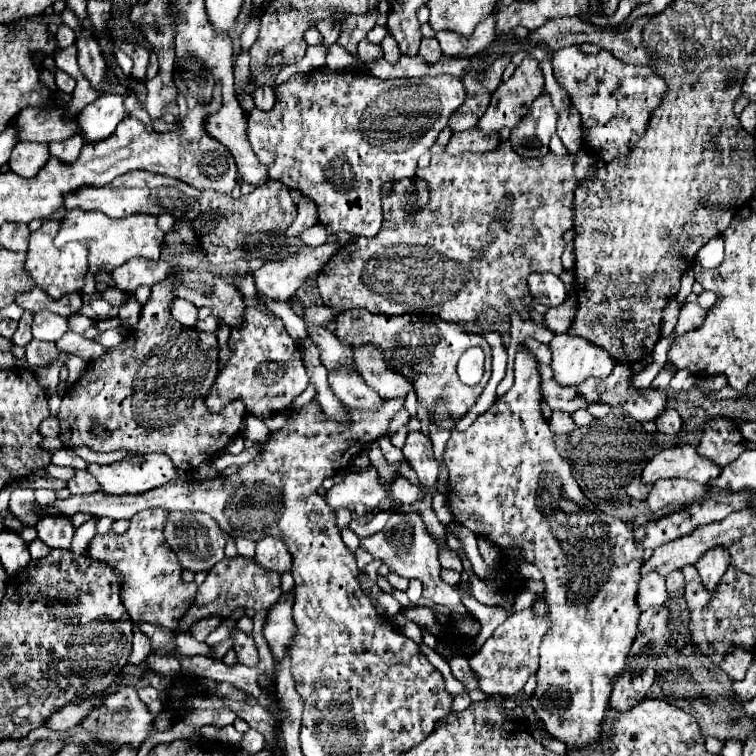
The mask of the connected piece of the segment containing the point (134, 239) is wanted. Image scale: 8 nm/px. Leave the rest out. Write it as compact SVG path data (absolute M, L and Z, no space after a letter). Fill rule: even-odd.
M68 211L64 215L62 227L54 239L56 247L62 247L68 241L86 241L88 249L90 249L90 269L92 273L96 273L98 269L104 271L112 271L118 265L126 263L132 257L144 257L150 261L156 261L156 257L160 257L162 253L162 243L164 243L164 231L158 229L156 225L156 217L146 215L146 213L134 213L130 217L124 219L112 219L100 211Z

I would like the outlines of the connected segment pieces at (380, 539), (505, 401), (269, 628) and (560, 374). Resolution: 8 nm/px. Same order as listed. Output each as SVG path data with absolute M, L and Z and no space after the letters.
M408 513L408 515L390 515L386 527L370 537L360 539L360 547L370 551L374 555L374 559L380 559L382 563L386 563L390 569L394 569L398 575L406 577L406 579L420 579L424 583L424 597L432 603L440 603L450 607L452 613L460 613L464 617L468 617L468 609L462 605L460 601L460 593L442 583L440 579L440 561L438 561L438 547L434 543L434 539L430 537L430 533L426 531L426 525L422 521L422 517L418 513Z
M520 347L512 389L484 415L478 415L466 431L452 431L444 449L444 463L450 471L448 501L460 525L502 549L520 549L522 557L542 571L544 599L548 617L552 617L552 629L548 629L548 637L544 637L540 645L538 685L532 695L532 707L550 735L570 747L584 747L600 739L600 725L612 693L612 677L624 669L630 645L636 639L640 619L636 589L642 577L644 549L636 545L632 537L634 531L622 519L606 515L590 503L580 491L570 471L570 463L556 451L540 409L540 375L536 365L536 359Z
M292 593L282 595L276 605L268 611L266 625L264 625L264 635L268 639L270 651L274 655L274 661L282 661L284 653L292 645L292 635L296 631L294 619L292 619Z
M568 333L554 335L550 343L552 371L558 385L578 385L588 377L604 379L612 373L616 361L608 353L586 339L570 337Z

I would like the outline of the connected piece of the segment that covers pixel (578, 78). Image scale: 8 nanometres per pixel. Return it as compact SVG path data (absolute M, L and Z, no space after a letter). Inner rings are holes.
M579 46L554 51L554 77L568 91L572 105L582 115L582 143L606 163L626 155L644 135L650 113L660 105L666 91L662 77L654 75L646 65L628 65L612 53L584 55ZM584 63L588 63L584 67Z

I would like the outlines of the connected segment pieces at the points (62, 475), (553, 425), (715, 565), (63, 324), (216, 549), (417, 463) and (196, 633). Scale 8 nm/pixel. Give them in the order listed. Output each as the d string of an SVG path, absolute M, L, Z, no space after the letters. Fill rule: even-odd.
M48 463L44 467L44 471L46 471L46 475L56 477L56 479L62 479L62 481L66 481L66 477L72 475L72 469L70 467L60 467L60 465L54 465L54 463Z
M552 411L552 417L550 417L550 429L554 435L568 435L570 431L576 429L572 417L568 413L562 413L562 411Z
M712 549L696 563L696 569L708 591L716 591L716 585L720 583L720 577L726 573L728 565L730 565L730 557L724 549Z
M36 313L32 323L32 333L36 339L60 339L68 331L68 321L62 315L54 313Z
M168 513L164 535L172 551L180 557L182 567L192 571L210 571L218 561L224 559L226 535L220 531L218 523L206 513Z
M412 431L408 433L402 453L410 467L416 471L420 485L426 489L434 489L438 483L438 463L432 451L432 441L420 431Z
M206 617L206 619L202 619L202 621L198 621L194 627L192 627L192 637L196 639L196 641L204 641L208 635L210 635L210 631L214 631L216 627L218 627L218 623L220 623L222 619L220 617Z

